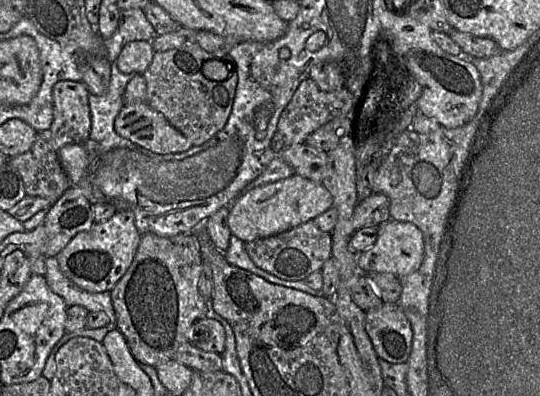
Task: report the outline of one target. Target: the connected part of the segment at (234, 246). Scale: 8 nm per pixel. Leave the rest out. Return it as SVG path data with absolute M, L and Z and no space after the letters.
M232 235L230 238L229 247L224 252L224 257L229 264L249 271L253 274L256 274L272 284L297 289L315 296L323 296L321 290L314 290L310 288L305 283L304 280L301 281L284 280L257 267L245 250L245 242L243 242L241 239L234 235Z

